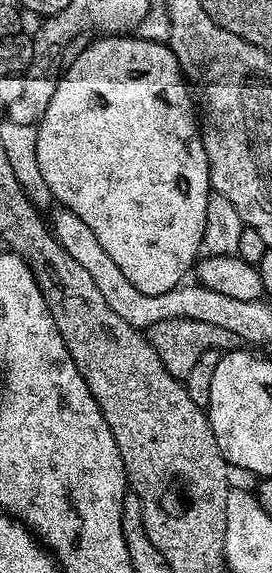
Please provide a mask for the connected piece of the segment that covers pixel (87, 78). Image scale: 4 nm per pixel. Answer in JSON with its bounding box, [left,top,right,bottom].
[37,34,213,294]

